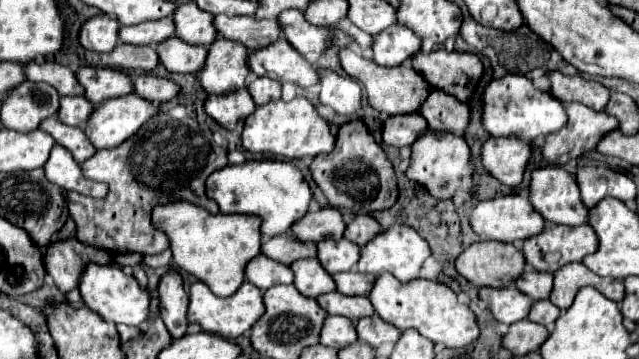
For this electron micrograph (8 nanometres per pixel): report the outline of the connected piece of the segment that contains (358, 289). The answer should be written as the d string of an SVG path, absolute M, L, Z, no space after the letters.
M346 272L346 274L334 274L332 276L336 282L336 290L346 294L346 296L366 296L374 282L376 276L374 274L362 274L362 272Z

